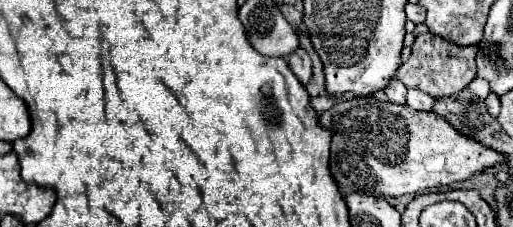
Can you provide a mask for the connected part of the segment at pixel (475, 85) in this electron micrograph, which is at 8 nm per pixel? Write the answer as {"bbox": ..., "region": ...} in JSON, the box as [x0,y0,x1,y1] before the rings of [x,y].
{"bbox":[467,77,490,99],"region":[[[476,77],[467,87],[474,95],[481,99],[485,99],[490,93],[489,82]]]}

